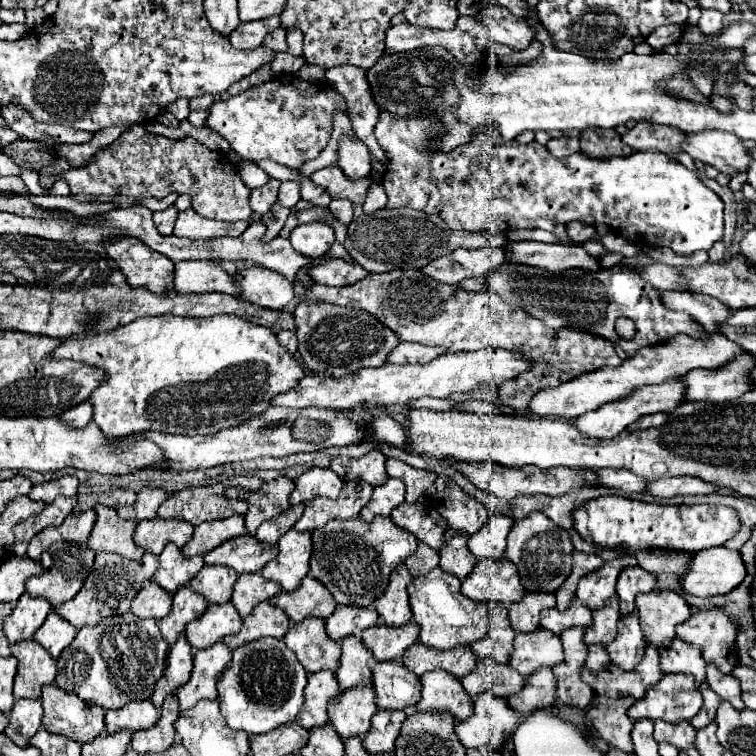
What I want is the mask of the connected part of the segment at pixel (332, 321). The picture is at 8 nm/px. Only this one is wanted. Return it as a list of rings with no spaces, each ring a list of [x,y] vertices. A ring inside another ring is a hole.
[[[299,304],[295,310],[297,324],[297,354],[305,368],[317,374],[347,376],[367,366],[383,366],[387,352],[395,348],[399,338],[379,324],[371,314],[357,308],[343,308],[331,304]]]

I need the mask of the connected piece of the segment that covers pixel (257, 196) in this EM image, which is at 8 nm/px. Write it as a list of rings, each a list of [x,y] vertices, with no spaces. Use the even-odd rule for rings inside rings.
[[[269,178],[269,182],[265,186],[261,186],[259,190],[253,190],[251,198],[249,198],[249,206],[255,214],[259,216],[265,216],[271,212],[273,204],[277,202],[277,192],[279,192],[279,180],[275,178]]]

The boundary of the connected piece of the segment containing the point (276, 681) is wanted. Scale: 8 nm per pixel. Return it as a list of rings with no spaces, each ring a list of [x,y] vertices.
[[[259,638],[243,648],[233,650],[233,662],[227,672],[221,676],[217,690],[219,690],[219,704],[221,716],[225,718],[227,726],[233,730],[245,730],[247,734],[265,734],[275,730],[285,722],[293,722],[303,706],[303,690],[307,686],[307,670],[299,664],[297,656],[285,646],[283,640],[277,638]]]

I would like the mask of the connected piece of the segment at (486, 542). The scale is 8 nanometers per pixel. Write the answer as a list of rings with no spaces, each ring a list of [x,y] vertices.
[[[493,514],[491,520],[469,538],[469,550],[477,560],[499,560],[505,554],[505,544],[507,544],[507,534],[513,528],[513,518],[503,516],[503,514]]]

